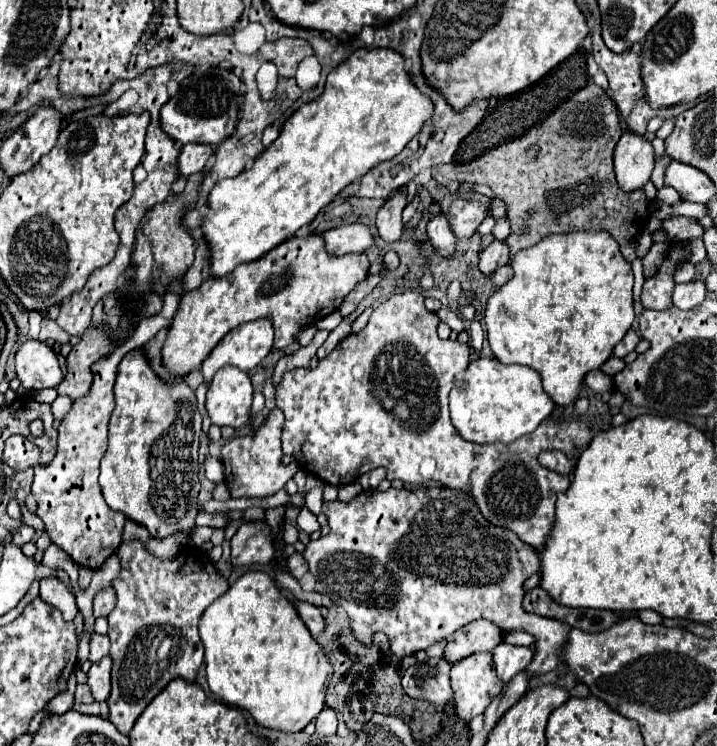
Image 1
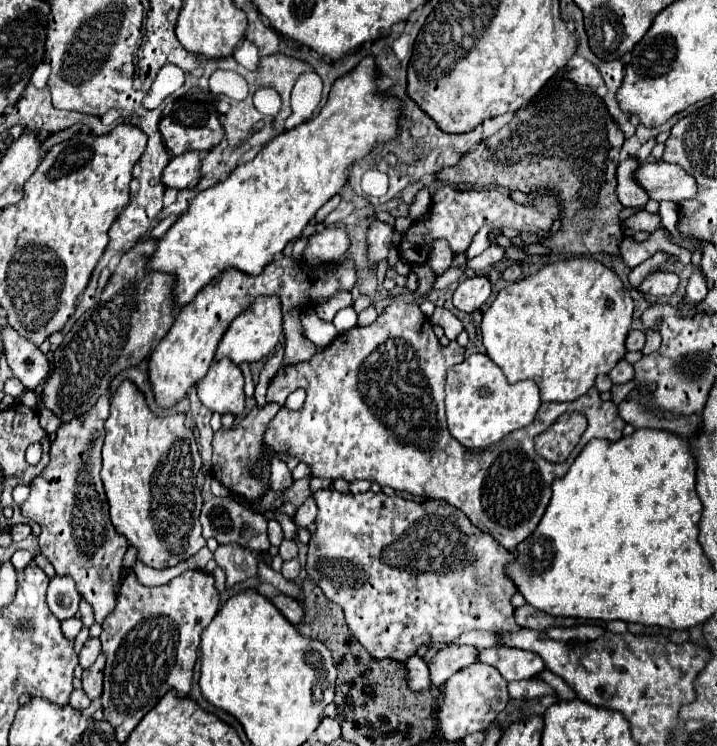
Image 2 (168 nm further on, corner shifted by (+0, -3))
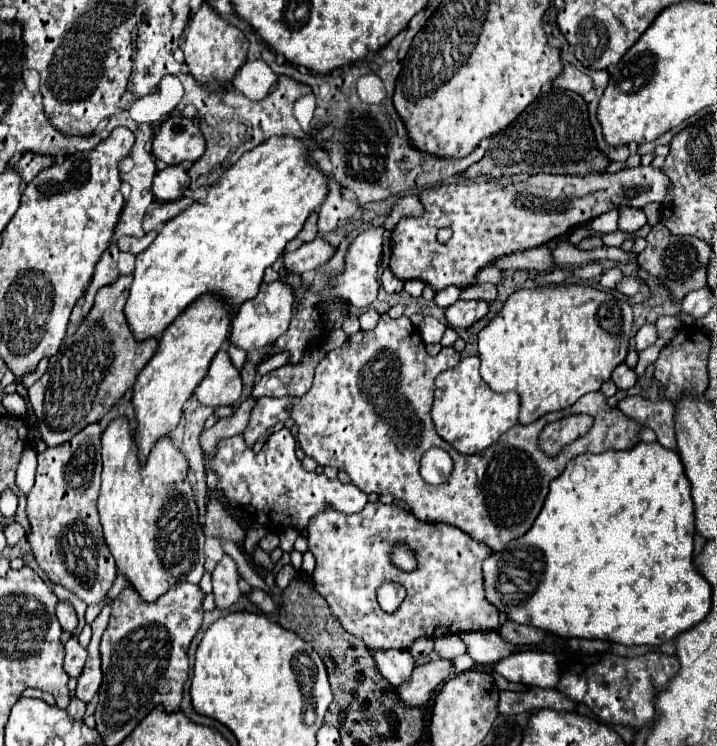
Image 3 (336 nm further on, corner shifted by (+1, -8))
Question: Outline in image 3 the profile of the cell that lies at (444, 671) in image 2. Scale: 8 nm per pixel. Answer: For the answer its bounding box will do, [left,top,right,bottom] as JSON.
[397,658,453,706]

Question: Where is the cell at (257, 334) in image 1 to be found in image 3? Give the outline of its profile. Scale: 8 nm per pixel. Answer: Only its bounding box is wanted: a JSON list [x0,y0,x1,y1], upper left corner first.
[229,282,295,352]

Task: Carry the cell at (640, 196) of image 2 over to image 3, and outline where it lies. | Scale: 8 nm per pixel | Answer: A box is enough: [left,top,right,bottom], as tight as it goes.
[619,206,647,232]

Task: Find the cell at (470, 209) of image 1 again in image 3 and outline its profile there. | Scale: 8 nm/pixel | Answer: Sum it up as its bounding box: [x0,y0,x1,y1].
[391,166,669,292]

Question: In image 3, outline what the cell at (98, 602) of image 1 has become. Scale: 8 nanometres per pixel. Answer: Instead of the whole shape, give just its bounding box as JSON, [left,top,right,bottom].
[27,422,117,604]

